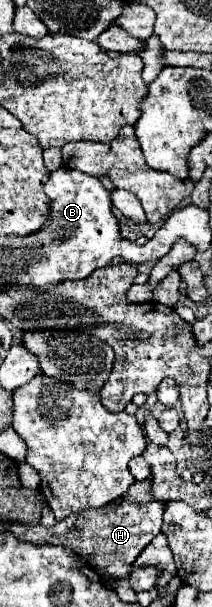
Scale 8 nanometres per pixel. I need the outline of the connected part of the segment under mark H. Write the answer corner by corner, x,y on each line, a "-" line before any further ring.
136,481
118,501
112,501
100,509
86,509
82,515
72,515
54,527
28,527
26,541
34,545
62,545
78,553
80,557
92,557
92,567
104,568
106,575
128,577
132,563
146,549
146,545
160,533
164,505
152,495
152,481

